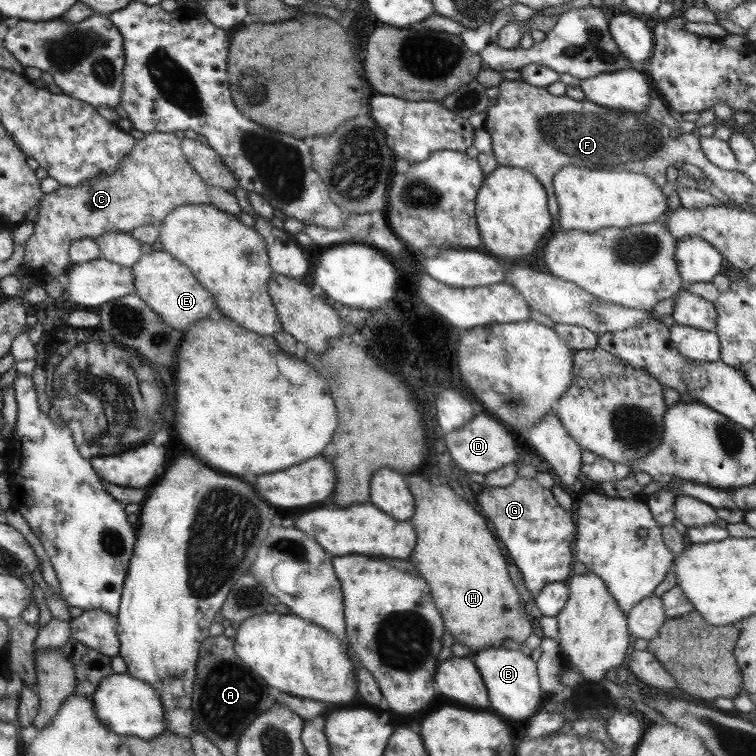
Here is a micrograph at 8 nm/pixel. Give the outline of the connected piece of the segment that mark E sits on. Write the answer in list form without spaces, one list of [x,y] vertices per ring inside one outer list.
[[[152,250],[142,253],[139,260],[130,266],[133,275],[134,292],[160,320],[172,326],[175,330],[184,331],[194,322],[208,318],[209,312],[216,308],[216,304],[192,272],[168,252]]]

